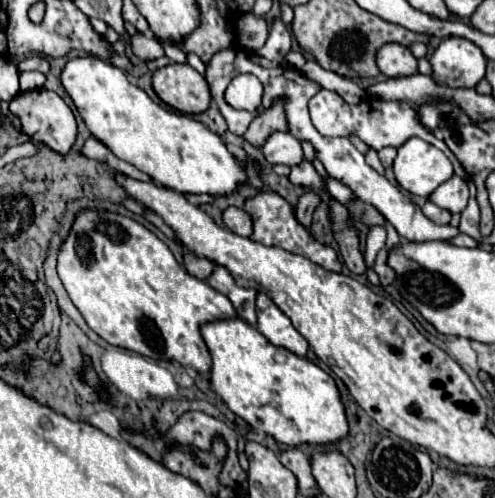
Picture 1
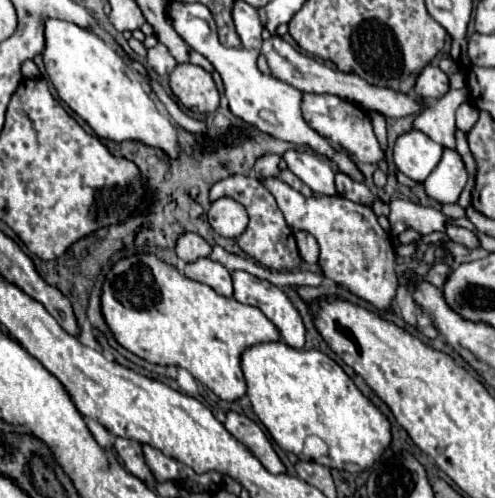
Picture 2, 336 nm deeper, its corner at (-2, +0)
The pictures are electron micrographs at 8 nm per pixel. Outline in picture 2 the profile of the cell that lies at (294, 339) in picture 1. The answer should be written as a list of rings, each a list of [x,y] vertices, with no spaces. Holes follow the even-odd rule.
[[[232,272],[234,300],[260,308],[268,320],[280,330],[282,340],[292,348],[304,348],[304,324],[300,312],[290,302],[290,298],[268,280],[256,278],[248,272]]]

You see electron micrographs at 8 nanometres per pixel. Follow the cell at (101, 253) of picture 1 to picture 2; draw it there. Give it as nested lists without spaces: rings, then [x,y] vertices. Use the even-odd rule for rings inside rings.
[[[136,254],[112,266],[102,288],[102,314],[114,338],[126,350],[152,364],[186,368],[198,382],[202,382],[218,398],[228,402],[234,402],[246,394],[246,380],[240,368],[242,352],[260,342],[280,340],[278,328],[262,314],[260,308],[220,296],[210,286],[186,278],[174,266],[160,262],[152,254]]]

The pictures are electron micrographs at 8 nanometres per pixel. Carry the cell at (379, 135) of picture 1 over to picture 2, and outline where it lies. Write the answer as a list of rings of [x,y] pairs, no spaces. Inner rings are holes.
[[[302,94],[302,116],[306,120],[306,124],[316,130],[320,136],[324,136],[326,140],[330,140],[332,144],[342,146],[350,156],[354,156],[358,162],[364,164],[376,164],[382,160],[382,152],[378,146],[378,140],[374,136],[372,124],[368,114],[356,106],[354,102],[348,102],[344,98],[338,98],[334,94]]]

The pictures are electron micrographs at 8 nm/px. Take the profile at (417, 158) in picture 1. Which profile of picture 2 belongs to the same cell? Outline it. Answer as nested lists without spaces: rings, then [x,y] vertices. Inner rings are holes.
[[[420,130],[404,132],[394,144],[394,164],[400,172],[416,182],[424,182],[426,176],[442,158],[442,146],[422,134]]]

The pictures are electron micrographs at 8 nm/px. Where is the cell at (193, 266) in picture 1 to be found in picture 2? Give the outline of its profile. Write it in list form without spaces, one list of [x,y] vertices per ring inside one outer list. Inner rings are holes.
[[[184,232],[176,240],[176,254],[184,262],[196,262],[198,258],[210,256],[210,252],[212,252],[212,246],[194,232]]]

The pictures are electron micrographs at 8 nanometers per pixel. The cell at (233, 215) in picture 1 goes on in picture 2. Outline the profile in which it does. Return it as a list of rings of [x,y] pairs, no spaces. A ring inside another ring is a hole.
[[[224,196],[212,202],[208,210],[208,222],[218,234],[226,238],[238,238],[248,226],[248,214],[240,202]]]

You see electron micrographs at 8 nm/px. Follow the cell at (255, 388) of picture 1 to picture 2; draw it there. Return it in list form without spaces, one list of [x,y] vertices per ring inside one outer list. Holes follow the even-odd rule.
[[[264,342],[246,348],[242,370],[256,416],[276,444],[301,457],[306,436],[320,436],[328,446],[330,468],[346,472],[368,470],[392,442],[388,418],[356,388],[342,366],[320,350],[296,350],[284,342]]]

